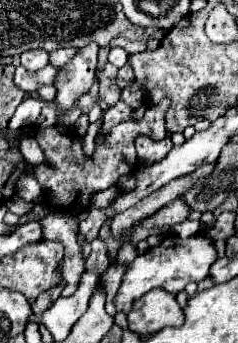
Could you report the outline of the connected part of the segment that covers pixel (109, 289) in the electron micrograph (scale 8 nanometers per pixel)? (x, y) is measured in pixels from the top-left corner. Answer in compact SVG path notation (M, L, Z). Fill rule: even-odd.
M112 265L105 272L105 276L103 276L103 285L105 285L106 291L106 304L105 309L111 317L115 317L117 311L114 305L114 297L120 287L122 278L126 272L125 265Z

